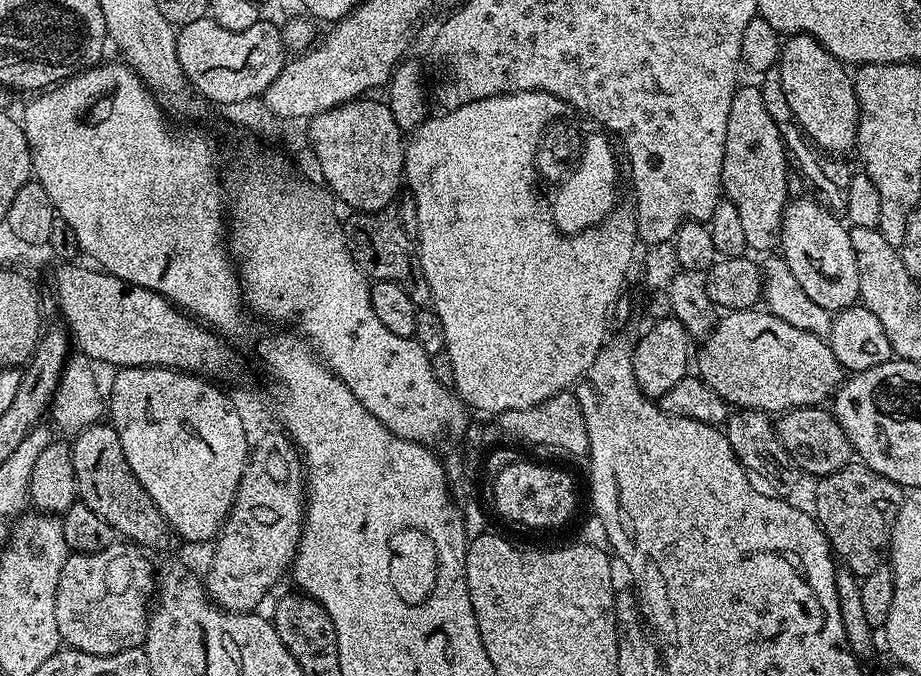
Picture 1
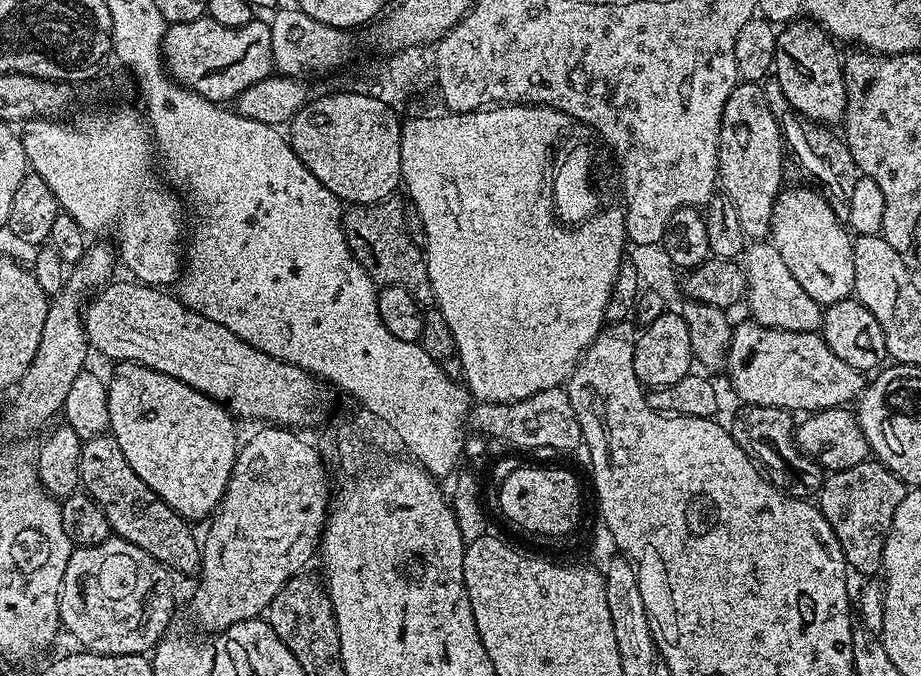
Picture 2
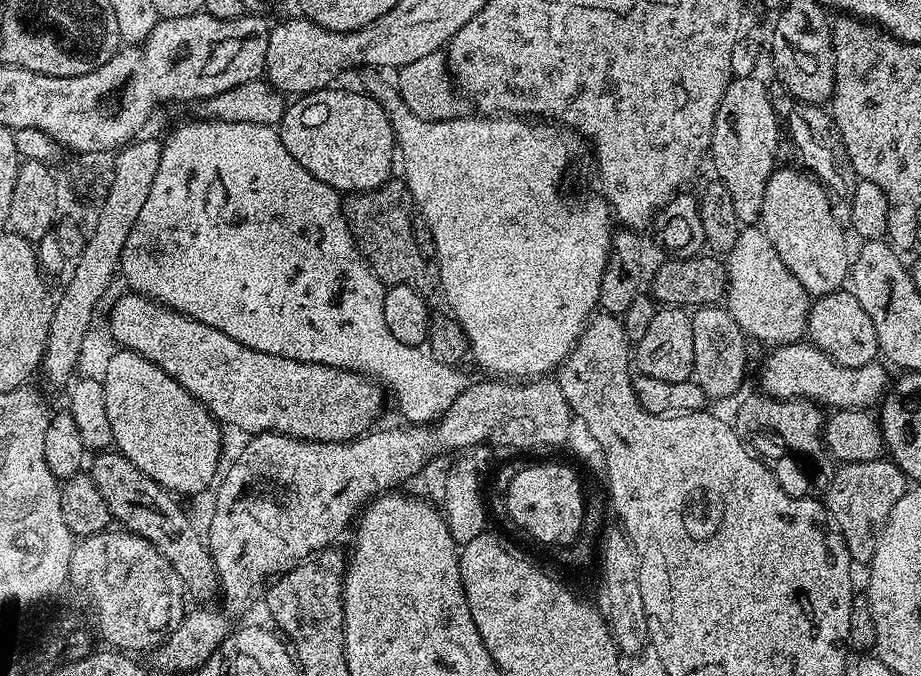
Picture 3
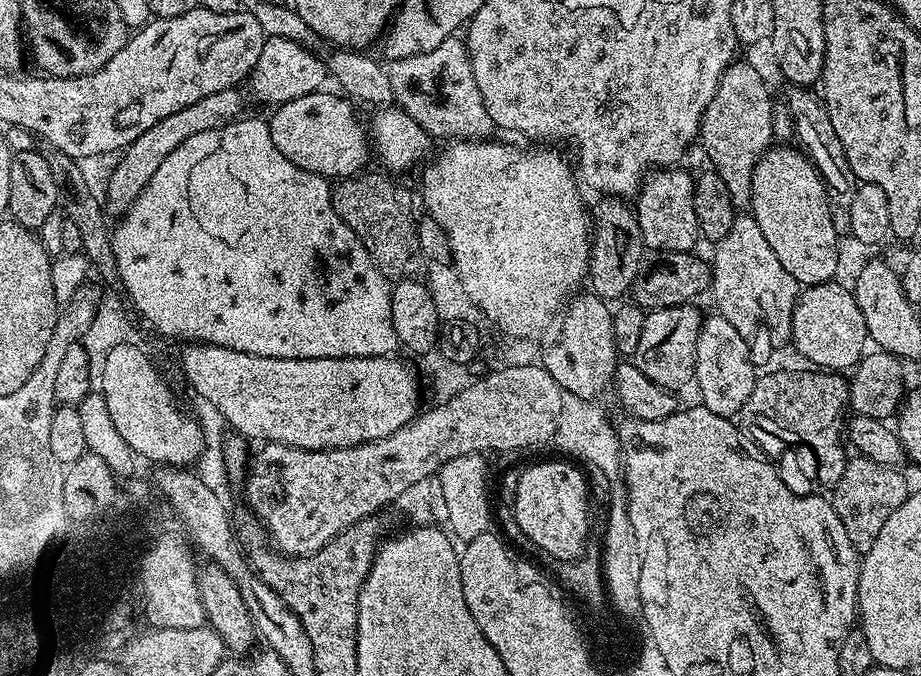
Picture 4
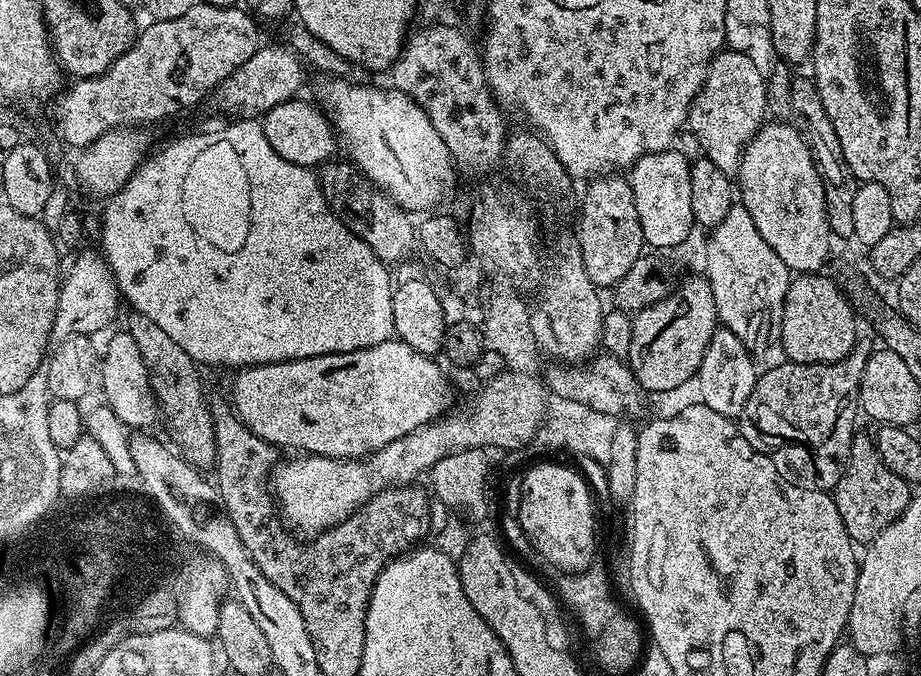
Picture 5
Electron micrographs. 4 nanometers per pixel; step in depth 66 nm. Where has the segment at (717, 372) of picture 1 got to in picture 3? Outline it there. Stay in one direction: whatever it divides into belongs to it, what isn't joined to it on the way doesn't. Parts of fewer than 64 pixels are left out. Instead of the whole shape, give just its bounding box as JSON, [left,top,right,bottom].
[760,342,889,410]

